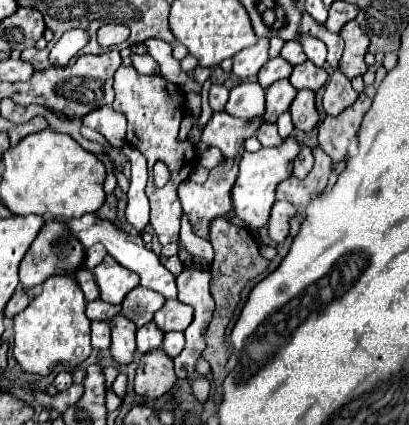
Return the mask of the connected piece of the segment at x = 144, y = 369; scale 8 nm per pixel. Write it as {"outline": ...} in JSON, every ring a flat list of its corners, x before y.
{"outline":[[158,347,142,355,134,379,134,389,146,399,158,399,168,393,176,383,172,359]]}

